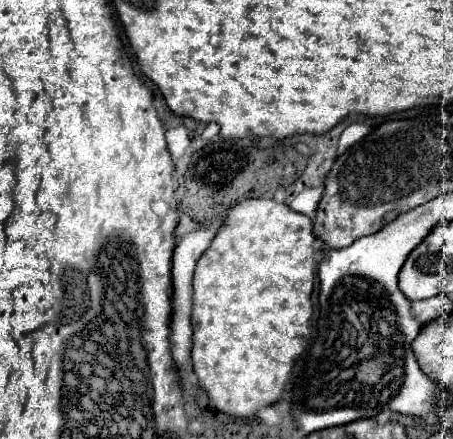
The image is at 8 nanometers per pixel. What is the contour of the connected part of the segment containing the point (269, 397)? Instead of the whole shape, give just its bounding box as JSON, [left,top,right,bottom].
[192,199,316,419]

